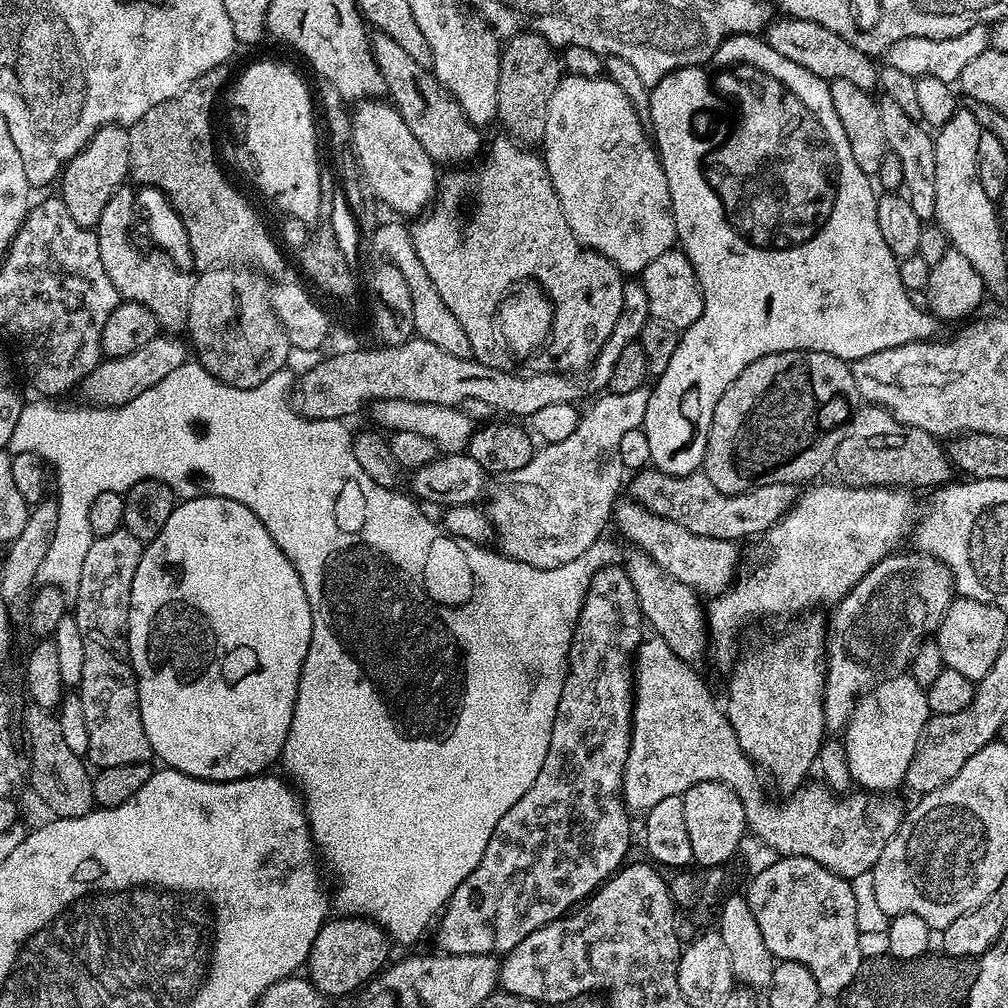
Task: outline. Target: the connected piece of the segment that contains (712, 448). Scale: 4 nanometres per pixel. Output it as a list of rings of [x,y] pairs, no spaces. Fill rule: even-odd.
[[[821,352],[766,354],[766,358],[758,358],[758,362],[750,362],[750,366],[730,382],[726,394],[718,398],[702,471],[723,492],[745,492],[758,486],[770,486],[770,482],[800,486],[803,480],[815,481],[815,476],[835,461],[844,429],[861,404],[849,361]]]

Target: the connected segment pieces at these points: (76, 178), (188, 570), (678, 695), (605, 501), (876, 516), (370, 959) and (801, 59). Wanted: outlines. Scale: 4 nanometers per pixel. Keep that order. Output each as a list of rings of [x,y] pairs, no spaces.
[[[119,124],[102,126],[92,135],[90,142],[74,154],[74,158],[64,166],[59,177],[58,195],[66,202],[66,210],[78,226],[95,229],[102,218],[102,210],[106,210],[106,202],[119,190],[125,187],[130,173],[130,138],[128,128]]]
[[[194,496],[184,498],[176,505],[176,509],[170,514],[170,518],[166,518],[166,526],[162,526],[162,534],[158,534],[153,540],[147,541],[142,554],[142,562],[138,562],[138,570],[134,573],[134,586],[130,590],[130,618],[128,619],[128,659],[132,661],[132,673],[136,675],[136,689],[138,690],[138,702],[140,703],[140,713],[142,714],[142,726],[146,730],[146,738],[150,738],[150,746],[152,747],[153,757],[161,765],[172,768],[176,772],[181,772],[187,776],[193,776],[199,780],[245,780],[247,776],[258,776],[269,771],[268,768],[272,763],[281,759],[284,743],[286,742],[286,734],[290,730],[290,722],[294,714],[294,702],[298,694],[298,678],[302,674],[302,666],[306,664],[306,654],[310,650],[310,634],[312,633],[312,615],[310,614],[310,604],[306,602],[306,592],[302,586],[302,582],[298,578],[298,570],[294,570],[294,566],[290,562],[290,558],[286,558],[286,554],[282,554],[282,550],[278,546],[278,542],[274,542],[274,538],[270,538],[270,534],[266,530],[266,526],[262,526],[262,522],[258,522],[258,518],[250,510],[246,510],[246,506],[242,506],[242,502],[234,502],[230,498],[222,498],[221,496]]]
[[[652,634],[641,640],[634,661],[632,741],[624,767],[624,806],[629,813],[647,814],[665,798],[683,796],[686,790],[690,790],[690,786],[713,780],[725,784],[740,799],[744,807],[747,831],[768,848],[779,852],[781,857],[805,856],[826,866],[826,870],[838,874],[844,880],[852,881],[858,875],[871,872],[878,858],[882,858],[886,842],[890,842],[890,838],[894,838],[894,834],[900,829],[902,808],[900,812],[899,806],[892,801],[893,797],[888,794],[873,794],[867,790],[856,790],[841,798],[831,788],[818,782],[797,788],[785,799],[788,800],[785,804],[775,808],[764,797],[764,788],[760,785],[761,773],[742,750],[734,726],[728,721],[727,711],[721,705],[720,708],[716,705],[711,690],[704,685],[703,678],[692,668],[695,667],[689,661],[678,658],[678,654],[674,654],[674,650],[666,646],[661,636]]]
[[[643,387],[630,390],[630,394],[622,394],[618,398],[608,394],[597,395],[587,405],[589,408],[583,409],[578,426],[574,426],[574,434],[562,438],[562,442],[537,447],[522,470],[499,473],[493,484],[491,481],[486,492],[486,513],[492,523],[495,543],[500,543],[498,548],[503,555],[511,560],[526,562],[529,568],[554,570],[554,566],[566,566],[566,562],[582,558],[582,554],[586,554],[586,550],[590,550],[590,546],[605,535],[604,527],[607,524],[609,527],[613,519],[614,507],[621,495],[620,487],[626,484],[626,469],[618,449],[629,430],[643,425],[648,393],[649,389]]]
[[[835,482],[835,483],[836,484],[817,483],[815,486],[812,486],[812,487],[817,486],[817,488],[810,489],[809,492],[805,494],[805,496],[803,493],[803,495],[801,495],[799,497],[799,499],[797,499],[796,505],[794,505],[793,508],[791,508],[790,511],[788,511],[788,513],[786,515],[784,515],[784,517],[782,517],[781,520],[779,520],[779,522],[777,522],[777,524],[775,524],[774,527],[772,527],[770,529],[770,531],[764,533],[764,535],[762,537],[763,543],[764,542],[768,543],[768,545],[766,545],[764,548],[764,560],[758,561],[757,564],[753,566],[752,576],[741,575],[739,577],[739,579],[737,579],[735,581],[735,583],[733,583],[732,587],[728,589],[727,592],[722,592],[722,593],[713,595],[711,597],[711,599],[709,599],[712,601],[710,601],[710,602],[707,601],[707,604],[706,604],[706,628],[707,628],[707,631],[710,633],[711,647],[712,647],[712,644],[714,647],[716,647],[716,660],[718,663],[720,663],[720,664],[728,664],[729,663],[728,665],[731,665],[733,663],[734,657],[737,655],[736,635],[739,634],[740,627],[742,627],[743,624],[748,624],[751,622],[751,620],[760,620],[763,618],[763,616],[792,616],[792,617],[788,617],[788,618],[796,618],[796,617],[799,617],[801,614],[807,613],[809,610],[820,610],[820,607],[822,607],[823,604],[829,604],[829,606],[835,606],[835,605],[839,604],[840,600],[848,593],[848,591],[850,589],[852,589],[853,586],[855,586],[857,584],[857,582],[860,581],[861,578],[864,575],[866,575],[867,572],[869,572],[871,570],[871,568],[873,568],[874,565],[876,565],[878,563],[879,560],[885,560],[885,558],[887,558],[887,556],[893,555],[893,553],[895,553],[897,551],[897,549],[899,549],[901,547],[901,545],[903,545],[900,543],[902,543],[903,540],[907,538],[907,536],[909,539],[909,537],[911,537],[913,535],[914,529],[918,523],[918,508],[917,508],[917,512],[916,512],[916,500],[914,497],[912,497],[915,495],[913,495],[913,493],[911,491],[909,491],[909,489],[906,489],[906,488],[850,488],[850,487],[845,486],[843,483],[840,483],[840,482]]]
[[[336,916],[325,921],[310,948],[304,965],[306,978],[319,990],[320,994],[344,996],[359,991],[379,973],[389,961],[390,938],[387,932],[372,920],[364,917]]]
[[[791,18],[780,19],[768,25],[766,39],[771,48],[778,50],[778,54],[782,54],[782,58],[790,58],[790,62],[798,62],[798,66],[810,70],[810,74],[823,80],[831,82],[843,78],[845,82],[859,86],[867,92],[875,93],[877,91],[878,64],[873,57],[850,46],[850,42],[846,42],[846,38],[834,34],[834,30],[826,30],[826,26],[822,26],[818,22]]]

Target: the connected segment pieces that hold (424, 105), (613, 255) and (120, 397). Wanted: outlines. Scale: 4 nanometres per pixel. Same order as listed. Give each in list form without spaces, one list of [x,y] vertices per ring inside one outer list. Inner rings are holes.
[[[381,32],[371,33],[370,51],[378,74],[382,74],[387,99],[393,108],[399,110],[402,122],[406,122],[410,134],[418,138],[422,150],[426,150],[433,162],[440,166],[464,166],[481,155],[481,129],[466,119],[458,102],[441,86],[431,67],[410,58],[410,54],[406,54],[406,50],[402,50],[394,38]]]
[[[565,75],[558,82],[554,94],[550,98],[550,106],[546,110],[546,134],[542,145],[544,165],[548,167],[550,178],[554,182],[554,190],[558,194],[558,202],[562,202],[562,214],[566,214],[566,222],[570,222],[570,230],[579,238],[580,243],[586,248],[592,248],[602,254],[624,274],[639,274],[643,272],[658,254],[666,254],[677,243],[676,223],[670,202],[670,186],[666,182],[664,167],[660,165],[660,154],[655,143],[650,139],[649,129],[638,118],[631,100],[610,79],[600,76],[569,76]]]
[[[158,334],[146,346],[134,350],[134,354],[126,354],[115,358],[108,358],[101,362],[95,370],[82,382],[84,396],[89,405],[115,408],[118,404],[125,404],[138,394],[150,390],[150,386],[158,386],[170,370],[178,370],[178,366],[189,363],[190,348],[187,343],[180,341],[176,334]]]

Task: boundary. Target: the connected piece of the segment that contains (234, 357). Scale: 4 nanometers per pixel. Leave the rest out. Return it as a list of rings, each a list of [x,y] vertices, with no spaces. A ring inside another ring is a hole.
[[[215,268],[196,276],[186,332],[192,335],[190,344],[199,364],[214,379],[235,388],[253,388],[281,371],[290,347],[284,327],[272,313],[269,281],[246,268]]]

